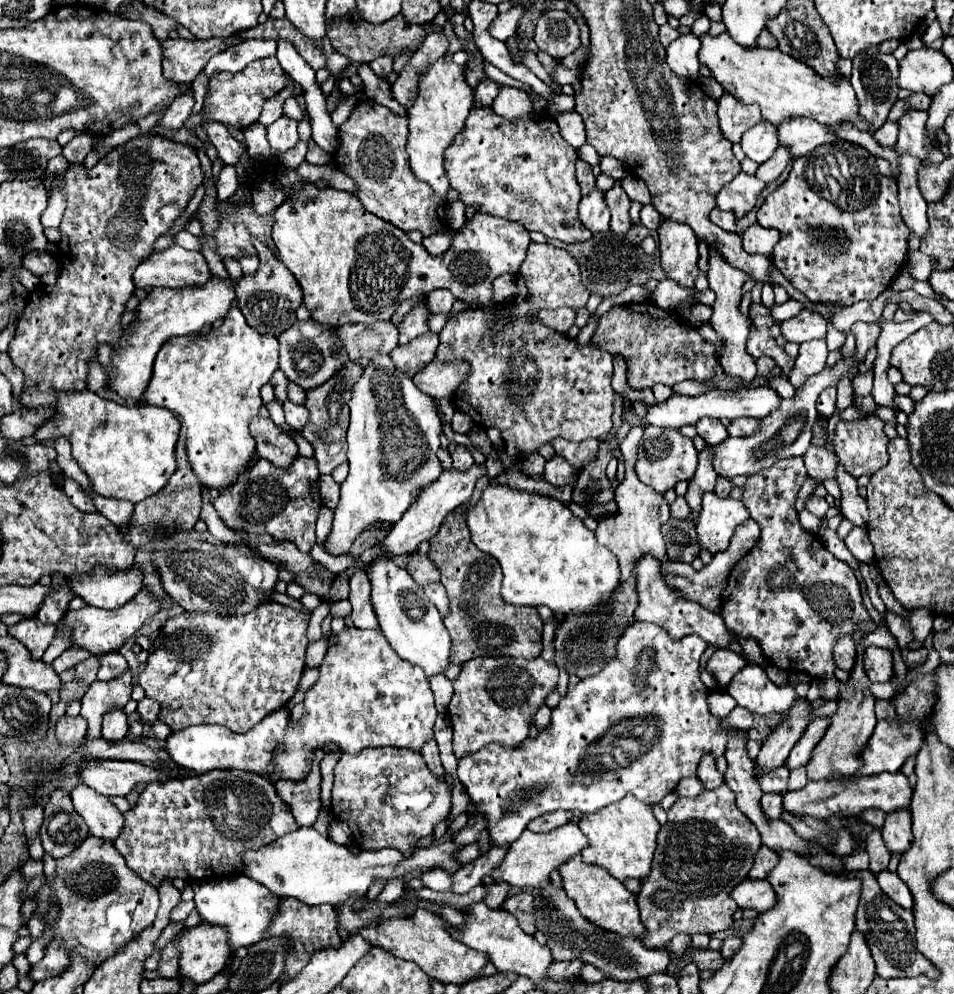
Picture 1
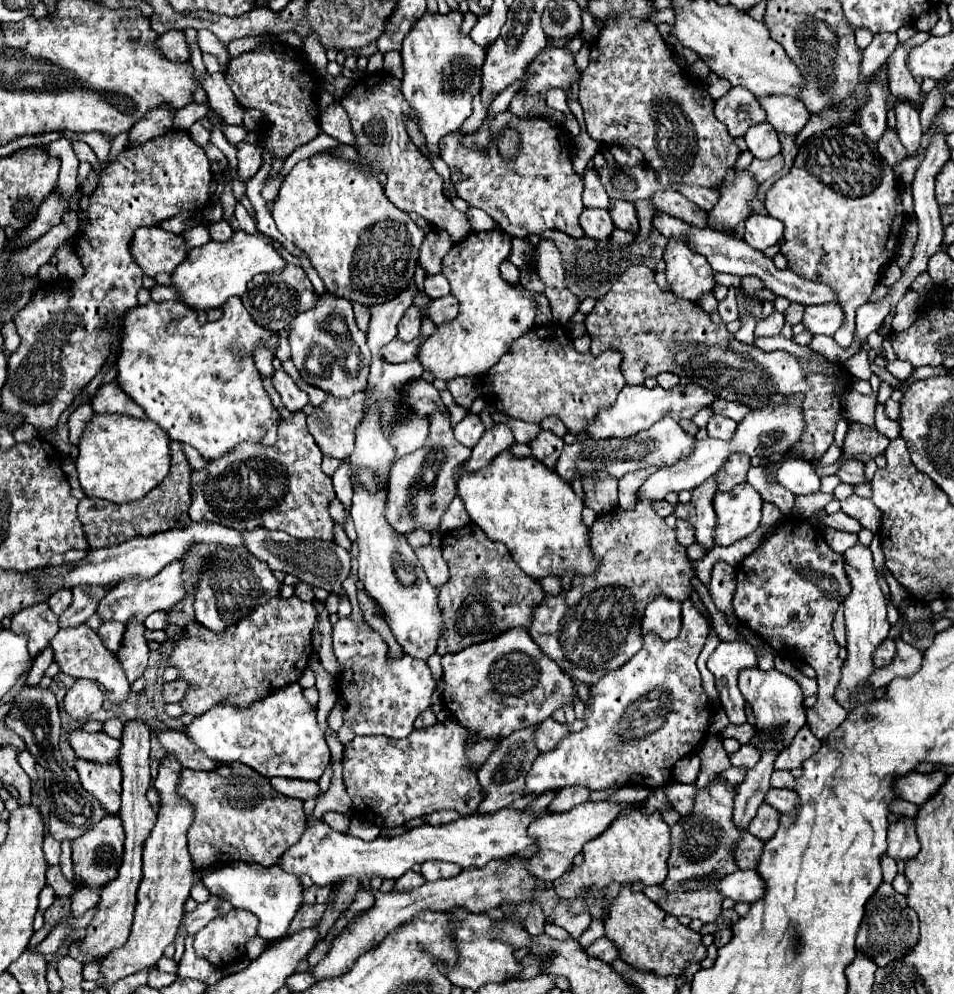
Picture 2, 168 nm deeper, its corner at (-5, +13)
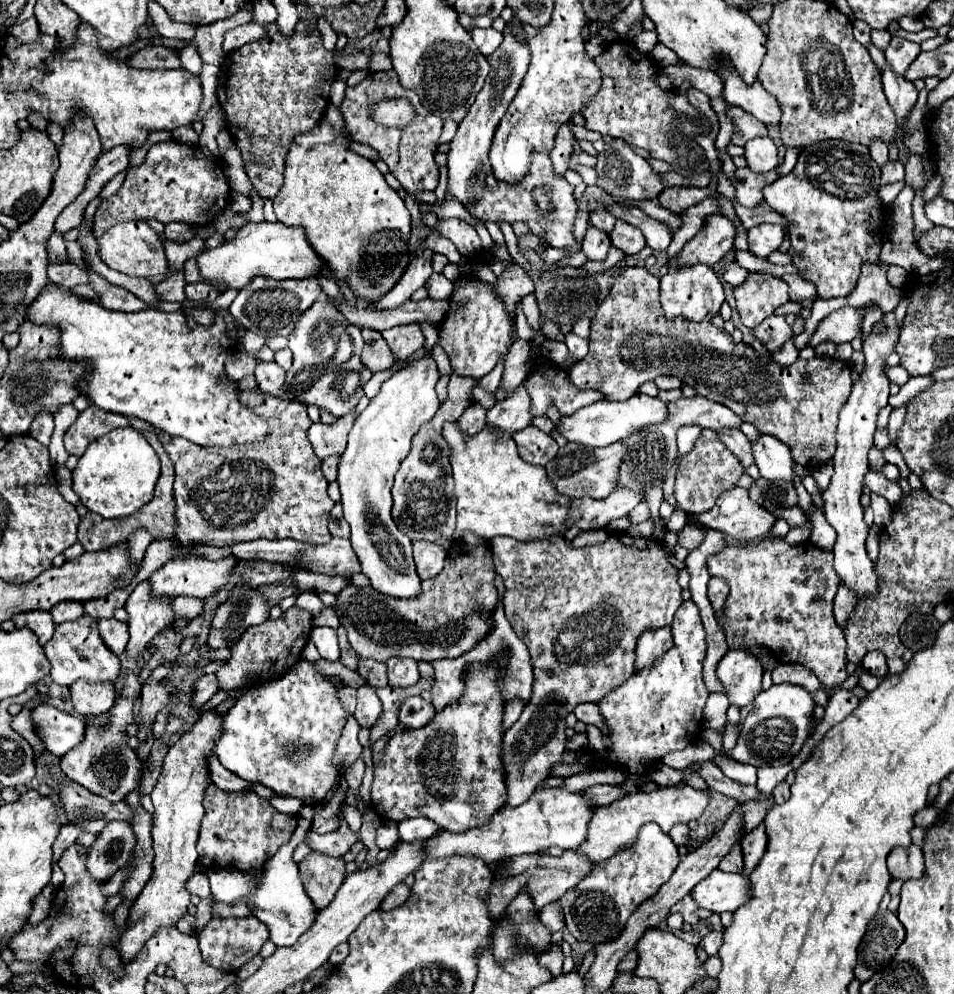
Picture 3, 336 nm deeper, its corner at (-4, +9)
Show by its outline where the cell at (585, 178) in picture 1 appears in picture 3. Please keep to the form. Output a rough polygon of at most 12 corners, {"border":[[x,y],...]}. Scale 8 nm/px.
{"border":[[594,211],[590,223],[606,233],[614,229],[616,219],[610,211]]}

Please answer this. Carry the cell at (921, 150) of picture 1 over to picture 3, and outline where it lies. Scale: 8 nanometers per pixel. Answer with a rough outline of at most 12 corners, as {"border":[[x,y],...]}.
{"border":[[892,37],[886,61],[904,75],[918,57],[920,45]]}

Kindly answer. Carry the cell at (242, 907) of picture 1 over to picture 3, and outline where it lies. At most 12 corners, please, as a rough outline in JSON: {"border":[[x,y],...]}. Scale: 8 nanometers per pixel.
{"border":[[314,809],[258,875],[208,871],[216,901],[244,899],[274,945],[294,945],[314,923],[294,847]]}

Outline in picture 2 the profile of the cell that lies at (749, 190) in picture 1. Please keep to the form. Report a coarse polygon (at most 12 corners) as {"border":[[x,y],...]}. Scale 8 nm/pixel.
{"border":[[737,171],[733,185],[721,187],[709,225],[735,229],[749,217],[757,193],[751,173]]}

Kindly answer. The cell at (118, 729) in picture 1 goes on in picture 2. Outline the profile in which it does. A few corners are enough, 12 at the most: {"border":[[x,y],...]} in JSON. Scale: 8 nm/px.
{"border":[[89,625],[51,639],[53,661],[75,679],[105,687],[115,705],[127,675]]}

